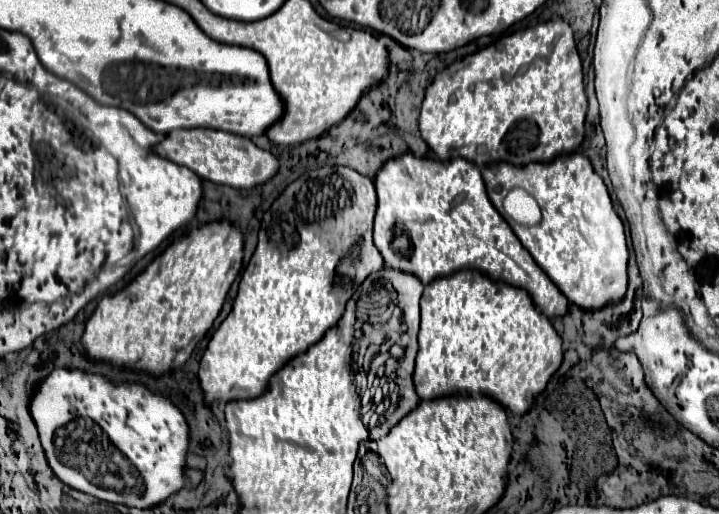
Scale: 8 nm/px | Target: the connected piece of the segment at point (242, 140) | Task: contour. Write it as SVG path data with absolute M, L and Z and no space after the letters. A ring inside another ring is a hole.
M174 129L164 141L154 145L154 151L176 165L192 169L202 179L236 189L252 189L270 179L278 169L278 159L270 151L256 147L248 137L216 129Z

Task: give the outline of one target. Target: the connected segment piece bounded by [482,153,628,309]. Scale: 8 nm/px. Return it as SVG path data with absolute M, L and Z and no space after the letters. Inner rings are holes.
M566 153L546 163L496 163L494 167L496 169L484 165L482 179L490 201L500 213L504 213L502 199L512 187L526 189L538 201L542 209L542 221L538 225L526 227L510 217L506 217L506 221L524 249L568 297L568 301L584 309L600 309L600 305L606 305L608 301L620 301L628 285L624 225L614 211L602 177L592 169L590 159L582 153Z

